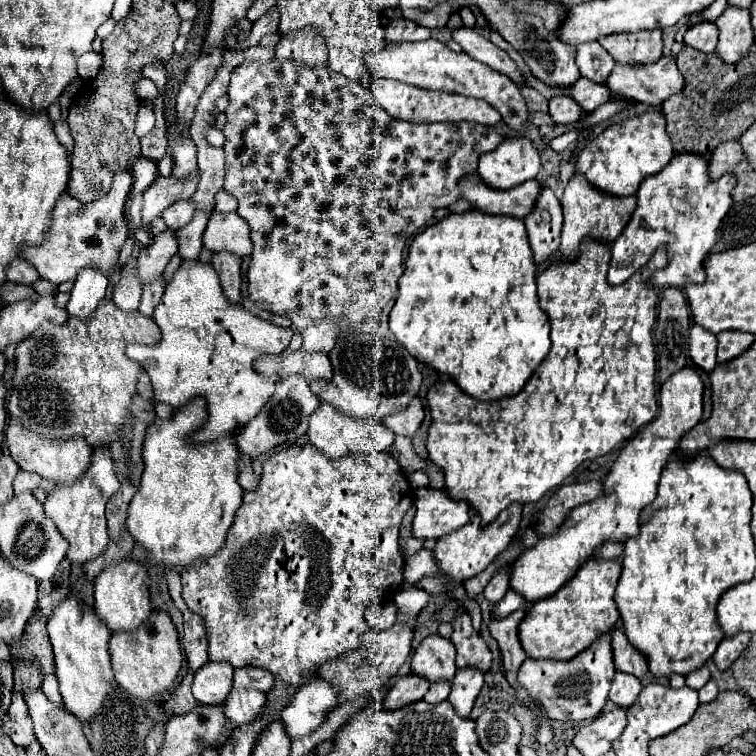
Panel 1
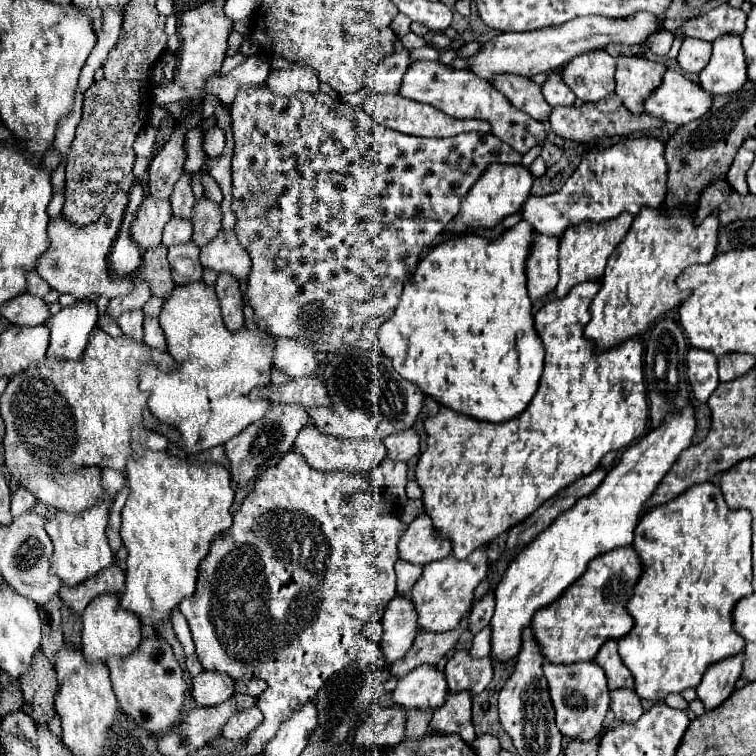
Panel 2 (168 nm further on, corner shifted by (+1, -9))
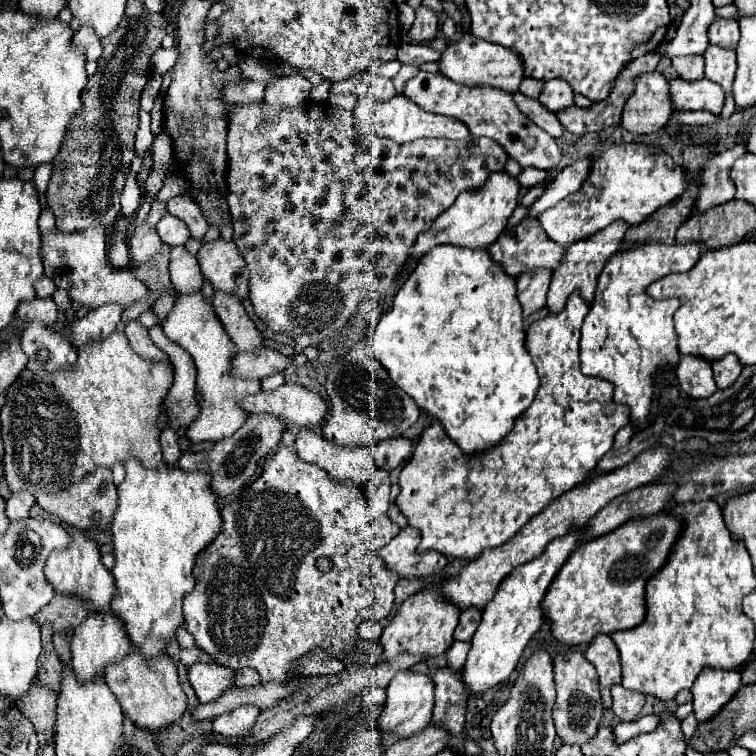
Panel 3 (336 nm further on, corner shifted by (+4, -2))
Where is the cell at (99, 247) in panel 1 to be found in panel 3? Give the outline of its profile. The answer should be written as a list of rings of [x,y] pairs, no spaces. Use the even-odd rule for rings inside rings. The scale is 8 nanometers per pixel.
[[[93,226],[83,232],[59,234],[59,230],[51,230],[43,234],[41,258],[45,266],[45,276],[49,276],[57,288],[65,290],[73,302],[85,304],[89,308],[99,308],[109,302],[117,302],[129,308],[133,302],[147,298],[149,290],[141,280],[135,280],[127,268],[115,270],[107,262],[107,232],[101,226]]]

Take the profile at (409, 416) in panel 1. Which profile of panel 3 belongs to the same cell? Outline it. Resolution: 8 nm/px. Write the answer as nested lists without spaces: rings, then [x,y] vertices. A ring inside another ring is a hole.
[[[397,436],[397,438],[387,438],[385,442],[379,442],[373,450],[373,460],[377,466],[385,468],[385,470],[393,470],[395,466],[403,464],[409,456],[411,456],[413,444],[409,438],[405,436]]]

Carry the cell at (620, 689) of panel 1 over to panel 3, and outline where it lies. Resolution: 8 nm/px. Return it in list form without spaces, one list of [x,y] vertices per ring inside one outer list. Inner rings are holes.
[[[615,684],[611,688],[611,696],[613,696],[611,710],[615,712],[615,716],[619,716],[621,720],[637,720],[637,714],[645,704],[643,694],[637,694],[633,690],[623,688],[621,684]]]

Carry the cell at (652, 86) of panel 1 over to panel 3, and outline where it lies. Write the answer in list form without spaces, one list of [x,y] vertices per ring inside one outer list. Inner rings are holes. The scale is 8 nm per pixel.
[[[681,78],[669,80],[669,100],[677,110],[709,110],[719,114],[725,102],[721,86],[701,78],[699,82],[685,82]]]

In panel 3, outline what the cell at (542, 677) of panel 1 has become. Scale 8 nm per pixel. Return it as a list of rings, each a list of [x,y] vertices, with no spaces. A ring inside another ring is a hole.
[[[577,650],[557,654],[553,658],[553,674],[555,674],[555,686],[557,686],[557,700],[553,708],[553,720],[557,728],[557,736],[563,740],[563,744],[583,744],[591,736],[595,736],[603,704],[599,698],[599,678],[595,666]]]

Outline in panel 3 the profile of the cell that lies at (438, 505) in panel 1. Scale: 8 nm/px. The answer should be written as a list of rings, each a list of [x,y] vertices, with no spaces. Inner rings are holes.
[[[413,526],[403,528],[387,546],[383,546],[377,556],[385,560],[387,568],[397,572],[401,578],[429,576],[445,568],[447,558],[437,554],[435,550],[427,550],[425,554],[417,552],[421,540],[421,532],[413,530]]]

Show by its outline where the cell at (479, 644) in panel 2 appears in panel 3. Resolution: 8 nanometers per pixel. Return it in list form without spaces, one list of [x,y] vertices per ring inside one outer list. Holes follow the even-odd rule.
[[[453,642],[453,646],[447,652],[447,666],[453,670],[461,670],[469,652],[469,642]]]

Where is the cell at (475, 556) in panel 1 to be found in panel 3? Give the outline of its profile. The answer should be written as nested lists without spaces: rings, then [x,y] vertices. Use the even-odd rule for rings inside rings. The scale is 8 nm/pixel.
[[[433,582],[429,588],[409,596],[391,618],[391,624],[381,634],[381,644],[385,648],[385,656],[397,656],[401,652],[417,654],[417,656],[437,656],[443,654],[453,644],[453,632],[457,628],[461,610],[453,606],[453,602],[445,602],[441,598],[441,582]]]

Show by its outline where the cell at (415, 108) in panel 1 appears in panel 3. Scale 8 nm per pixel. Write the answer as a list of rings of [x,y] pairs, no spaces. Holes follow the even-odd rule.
[[[397,94],[387,102],[377,102],[377,98],[357,98],[355,104],[355,126],[363,134],[391,138],[399,144],[413,142],[417,138],[451,138],[461,140],[469,138],[469,128],[463,122],[457,122],[457,118],[445,118],[443,114],[427,114],[427,110],[421,110],[417,104],[411,102],[411,98]]]

